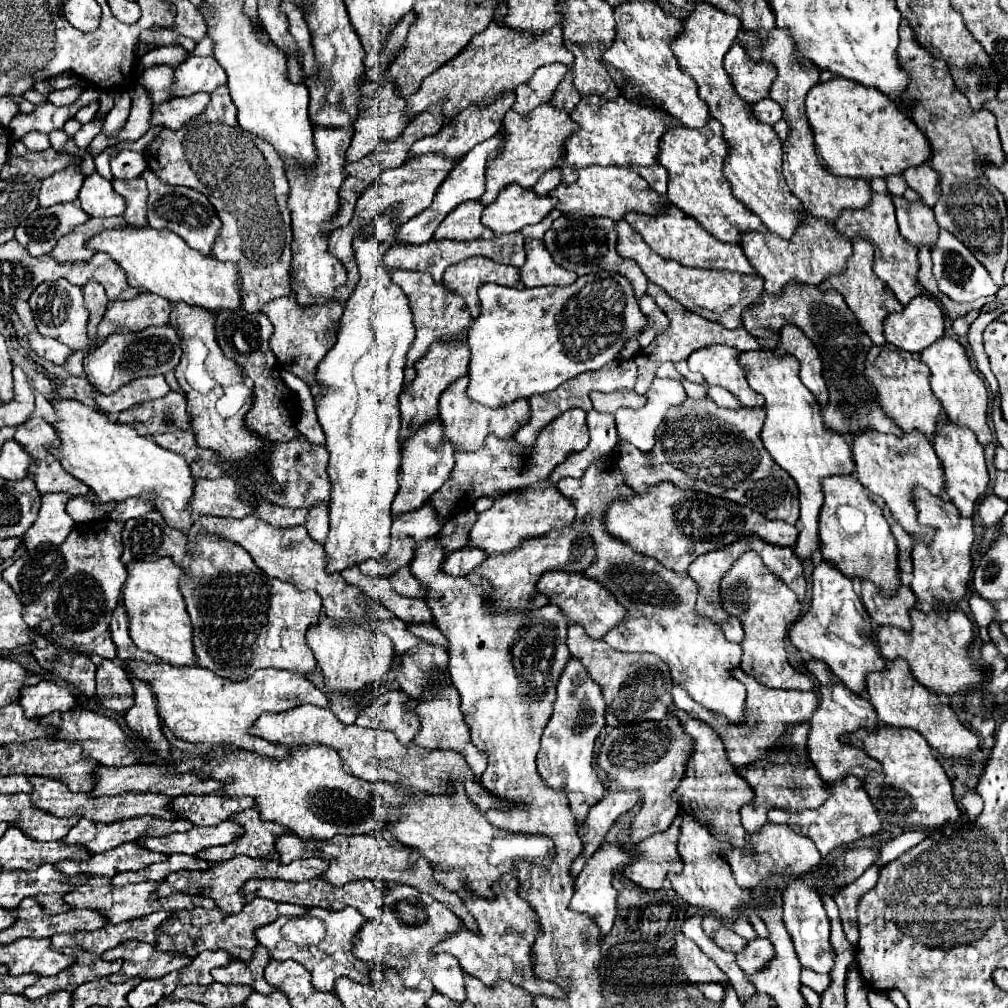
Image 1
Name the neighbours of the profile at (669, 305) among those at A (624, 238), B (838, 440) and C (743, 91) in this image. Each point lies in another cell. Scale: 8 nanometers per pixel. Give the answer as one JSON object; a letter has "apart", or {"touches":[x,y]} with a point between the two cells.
{"A":{"touches":[689,309]},"B":{"touches":[750,349]},"C":"apart"}

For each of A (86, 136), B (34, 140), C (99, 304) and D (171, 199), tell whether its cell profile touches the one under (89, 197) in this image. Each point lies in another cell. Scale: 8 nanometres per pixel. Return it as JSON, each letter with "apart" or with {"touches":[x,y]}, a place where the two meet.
{"A":"apart","B":"apart","C":"apart","D":"apart"}

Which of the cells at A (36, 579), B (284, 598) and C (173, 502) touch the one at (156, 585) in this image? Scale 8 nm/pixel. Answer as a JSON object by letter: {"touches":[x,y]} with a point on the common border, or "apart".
{"A":{"touches":[123,582]},"B":{"touches":[188,615]},"C":"apart"}

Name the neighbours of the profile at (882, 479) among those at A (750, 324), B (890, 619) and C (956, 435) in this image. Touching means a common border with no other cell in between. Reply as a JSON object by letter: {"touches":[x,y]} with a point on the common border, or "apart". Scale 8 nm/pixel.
{"A":{"touches":[878,430]},"B":"apart","C":{"touches":[939,461]}}

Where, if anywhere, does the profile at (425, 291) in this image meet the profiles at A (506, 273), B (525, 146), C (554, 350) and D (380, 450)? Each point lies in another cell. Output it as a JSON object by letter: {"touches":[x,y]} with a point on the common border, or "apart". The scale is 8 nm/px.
{"A":{"touches":[460,296]},"B":"apart","C":{"touches":[468,329]},"D":{"touches":[412,322]}}

